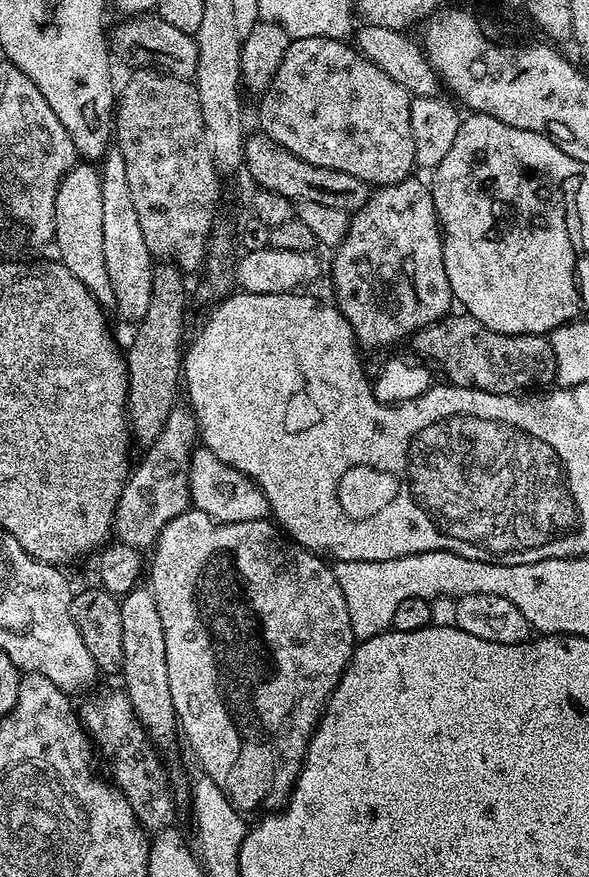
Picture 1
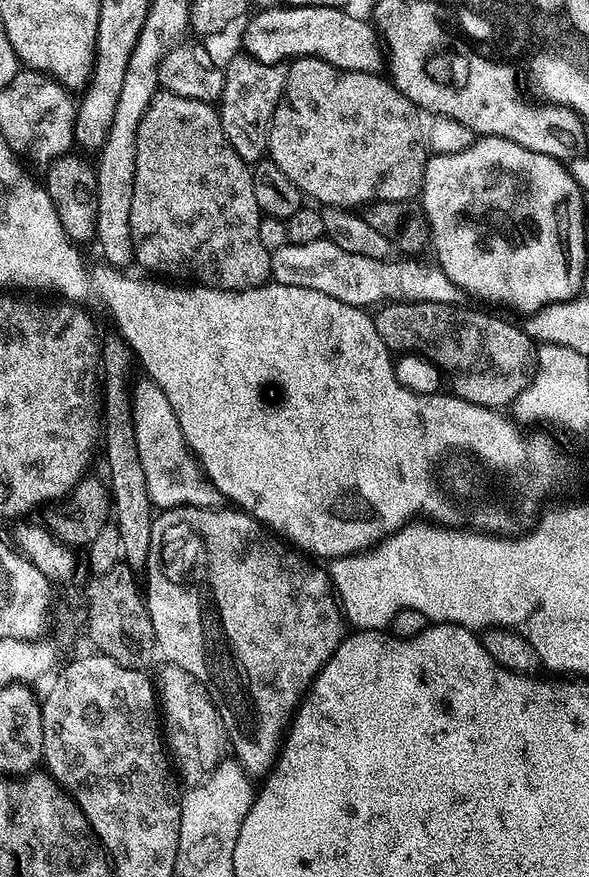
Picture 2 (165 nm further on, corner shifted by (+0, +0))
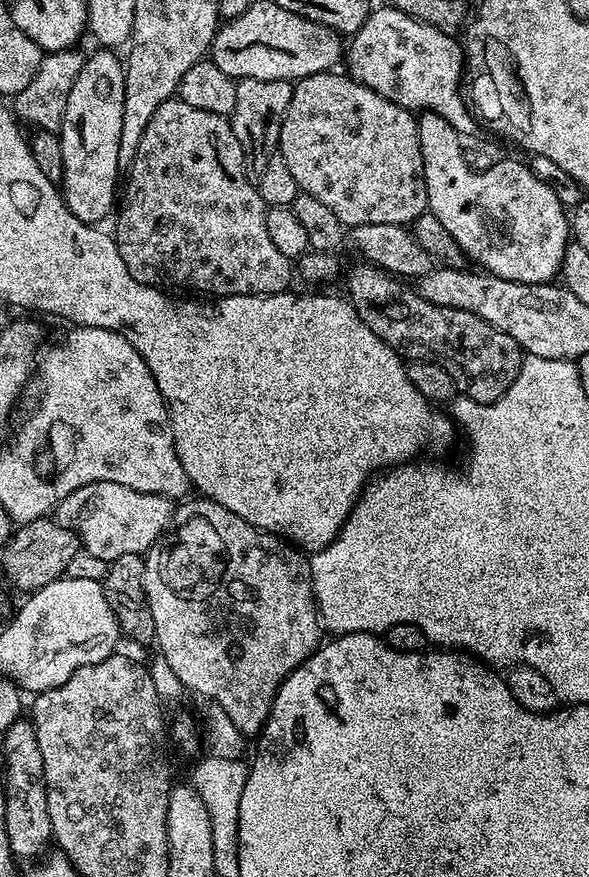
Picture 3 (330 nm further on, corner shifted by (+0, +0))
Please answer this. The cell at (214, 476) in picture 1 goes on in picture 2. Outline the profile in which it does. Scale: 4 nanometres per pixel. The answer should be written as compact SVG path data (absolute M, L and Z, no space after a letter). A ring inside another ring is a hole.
M147 378L137 379L132 390L134 434L138 442L138 458L146 474L148 497L157 509L222 508L226 501L214 486L194 453L188 449L178 418L160 385Z

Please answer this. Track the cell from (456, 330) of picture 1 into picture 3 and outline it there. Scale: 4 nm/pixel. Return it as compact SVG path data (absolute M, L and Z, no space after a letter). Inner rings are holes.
M359 263L348 272L350 303L358 318L362 318L362 322L366 322L386 346L393 348L397 356L408 362L437 364L450 374L459 395L469 396L479 404L493 404L510 390L525 357L514 338L466 310L450 309L427 301L415 287L407 288L403 279L373 264Z

